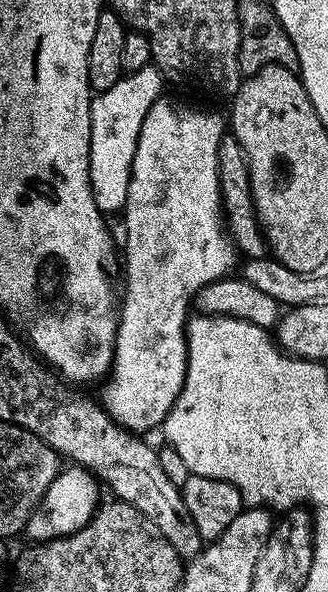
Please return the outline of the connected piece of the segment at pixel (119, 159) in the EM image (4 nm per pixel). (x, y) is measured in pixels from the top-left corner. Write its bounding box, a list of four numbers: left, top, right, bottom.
[89,63,162,214]

